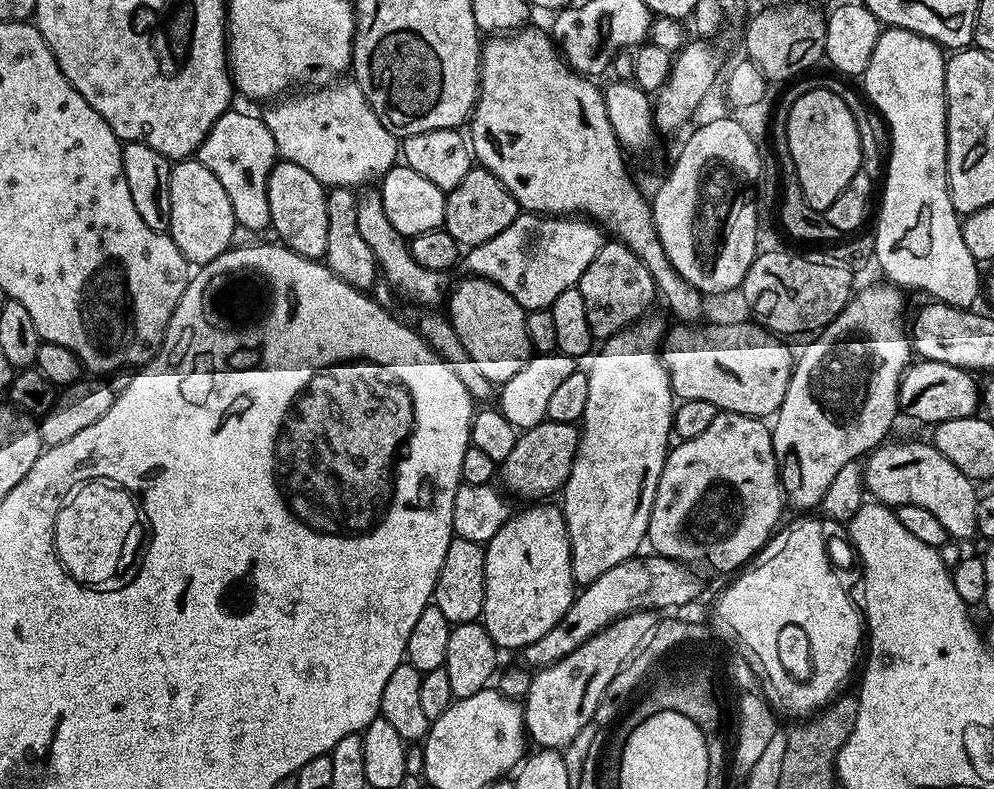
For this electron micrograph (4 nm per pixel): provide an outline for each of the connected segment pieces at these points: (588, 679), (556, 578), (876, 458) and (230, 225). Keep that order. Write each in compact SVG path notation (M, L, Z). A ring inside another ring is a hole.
M651 611L634 612L631 616L622 616L603 628L598 634L594 634L578 650L566 654L558 662L549 664L548 667L539 669L531 677L531 682L526 699L523 701L524 710L524 731L527 739L536 743L537 749L553 748L563 750L568 745L575 742L582 726L593 723L597 719L600 703L614 679L614 674L629 660L633 659L639 653L640 645L651 636L652 631L656 629L657 617Z
M548 502L528 506L525 512L517 511L490 538L484 548L484 611L482 623L497 649L517 648L523 650L538 642L546 630L554 627L566 614L574 599L572 579L572 551L564 513L559 507L551 508Z
M885 442L868 453L862 464L867 495L873 501L889 506L909 504L920 506L937 516L952 540L968 540L977 535L977 485L950 458L946 458L931 443L892 444Z
M199 158L175 161L170 174L170 226L167 233L189 265L203 266L223 256L233 247L232 235L235 232L238 232L238 225L234 206L230 206L230 198L226 190L222 190L222 182L202 166Z

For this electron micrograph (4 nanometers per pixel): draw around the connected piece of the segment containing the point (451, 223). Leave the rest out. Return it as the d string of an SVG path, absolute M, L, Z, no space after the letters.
M474 166L466 174L466 178L462 178L462 182L458 182L458 186L447 193L442 228L456 239L457 244L477 248L482 242L490 242L490 238L502 234L502 230L513 224L521 212L522 209L510 190L506 190L506 186L502 186L502 182L494 178L494 174L490 174L485 168Z

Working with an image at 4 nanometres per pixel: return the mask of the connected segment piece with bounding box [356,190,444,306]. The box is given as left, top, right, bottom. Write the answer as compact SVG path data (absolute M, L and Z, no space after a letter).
M364 190L357 195L356 205L358 206L358 230L362 233L362 239L366 241L366 246L376 255L376 263L381 275L396 288L404 290L405 294L420 302L422 306L434 306L440 298L443 299L441 275L434 271L426 270L414 262L406 238L390 226L390 218L386 218L382 198L379 191Z

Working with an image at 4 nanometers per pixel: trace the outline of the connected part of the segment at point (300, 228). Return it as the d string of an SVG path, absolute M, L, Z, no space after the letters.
M280 160L272 168L268 179L268 197L270 198L270 225L271 231L276 231L279 243L284 247L294 250L298 255L311 260L320 260L326 257L326 230L328 219L326 218L325 185L302 170L302 166L294 166L294 162Z

